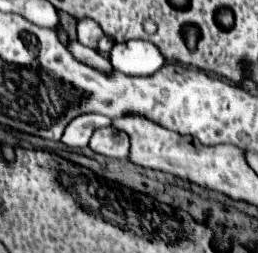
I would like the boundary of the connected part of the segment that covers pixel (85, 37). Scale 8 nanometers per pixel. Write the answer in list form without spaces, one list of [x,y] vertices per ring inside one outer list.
[[[88,17],[78,19],[78,41],[80,41],[82,45],[96,49],[96,47],[98,47],[98,39],[100,39],[102,35],[104,35],[104,33],[102,33],[100,25],[98,25],[94,19],[88,19]]]

